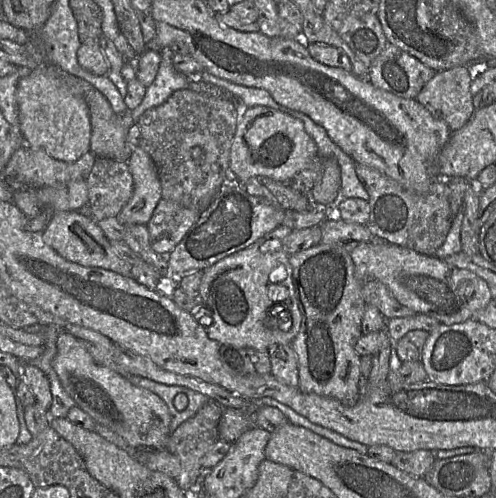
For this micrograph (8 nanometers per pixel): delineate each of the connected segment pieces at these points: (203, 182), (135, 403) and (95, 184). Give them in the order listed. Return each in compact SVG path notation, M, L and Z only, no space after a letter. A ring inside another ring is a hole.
M186 88L175 91L164 103L139 117L139 145L156 166L163 199L201 211L209 207L221 186L231 177L230 147L242 108L245 106ZM196 146L201 147L203 153L194 158L191 150Z
M61 333L56 345L53 367L62 386L78 407L132 446L166 449L171 435L171 415L168 406L158 395L132 384L126 377L97 363L84 343L69 333Z
M99 157L88 175L91 215L95 221L116 217L130 200L134 182L128 162Z

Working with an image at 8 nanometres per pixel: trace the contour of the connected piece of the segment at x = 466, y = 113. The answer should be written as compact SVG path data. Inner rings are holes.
M468 66L436 71L415 100L435 118L443 120L451 132L457 131L476 111L470 90L473 78Z

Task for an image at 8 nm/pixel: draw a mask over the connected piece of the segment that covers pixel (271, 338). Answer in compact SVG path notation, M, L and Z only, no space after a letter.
M281 224L254 244L224 257L204 270L199 292L201 306L205 306L212 314L212 324L206 329L211 340L217 341L220 345L264 351L273 344L292 343L301 328L302 314L298 306L289 255L283 247L283 241L291 231L289 227Z

